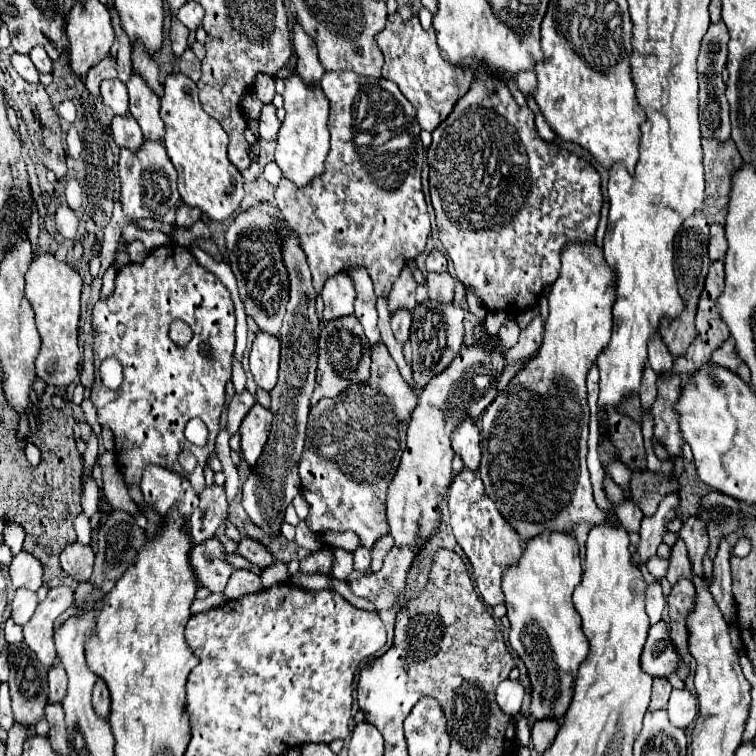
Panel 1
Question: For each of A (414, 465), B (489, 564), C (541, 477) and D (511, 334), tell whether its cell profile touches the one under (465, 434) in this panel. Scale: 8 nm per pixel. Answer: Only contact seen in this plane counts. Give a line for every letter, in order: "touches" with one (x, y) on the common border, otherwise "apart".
A: touches (456, 428)
B: touches (471, 470)
C: touches (480, 446)
D: apart

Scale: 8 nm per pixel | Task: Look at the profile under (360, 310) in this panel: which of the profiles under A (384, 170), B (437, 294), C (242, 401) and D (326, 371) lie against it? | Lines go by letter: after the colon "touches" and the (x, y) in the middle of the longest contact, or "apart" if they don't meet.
A: touches (372, 284)
B: apart
C: apart
D: touches (363, 329)

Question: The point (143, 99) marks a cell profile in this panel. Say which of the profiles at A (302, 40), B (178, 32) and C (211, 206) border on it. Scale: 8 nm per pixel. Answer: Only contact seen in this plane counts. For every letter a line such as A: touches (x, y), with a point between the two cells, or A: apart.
A: apart
B: apart
C: touches (162, 118)

